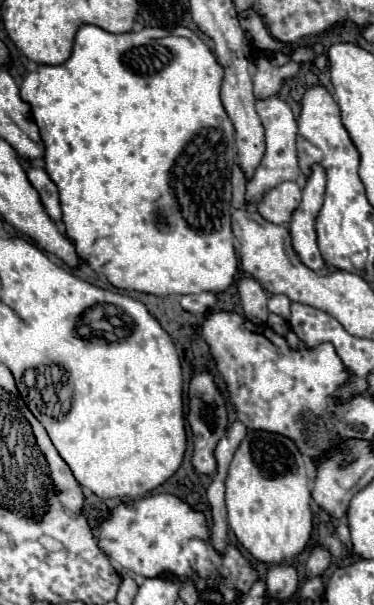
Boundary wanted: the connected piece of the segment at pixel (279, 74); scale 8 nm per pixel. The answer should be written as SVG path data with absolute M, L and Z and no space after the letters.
M256 58L254 62L254 96L258 100L266 100L274 96L280 90L280 82L286 78L286 74L296 74L302 64L290 60L284 66L274 66L268 58Z

